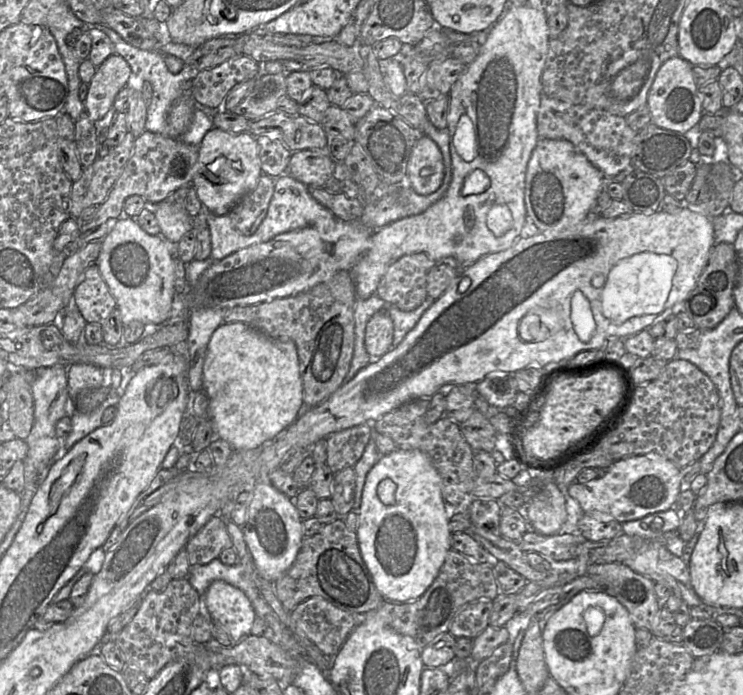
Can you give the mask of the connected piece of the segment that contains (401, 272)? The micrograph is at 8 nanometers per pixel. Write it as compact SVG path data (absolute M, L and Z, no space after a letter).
M424 253L402 256L389 266L376 294L401 310L418 308L427 298L427 273L435 264L437 262Z

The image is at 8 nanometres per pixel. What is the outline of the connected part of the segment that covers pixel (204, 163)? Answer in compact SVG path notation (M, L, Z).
M213 127L198 146L198 160L191 186L204 209L217 215L228 215L238 201L252 192L263 174L257 139L248 132L231 133Z

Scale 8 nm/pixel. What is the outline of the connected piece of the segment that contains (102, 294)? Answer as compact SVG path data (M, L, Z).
M96 264L85 269L74 289L72 305L87 323L100 325L116 308L116 301Z

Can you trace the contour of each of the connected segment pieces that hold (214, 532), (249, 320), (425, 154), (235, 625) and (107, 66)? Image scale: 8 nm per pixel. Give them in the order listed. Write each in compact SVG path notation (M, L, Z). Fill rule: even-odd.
M217 514L211 517L185 546L190 565L205 565L219 557L220 553L232 546L231 537L226 528L226 520Z
M339 271L329 280L298 295L225 309L224 323L242 322L270 337L293 341L300 364L303 401L305 406L314 407L345 383L355 346L356 299L353 273Z
M427 135L416 142L407 167L406 184L420 195L434 193L444 179L443 156L438 145Z
M216 580L202 595L202 600L203 610L224 627L234 643L251 634L256 614L242 590Z
M112 54L96 67L88 84L87 97L83 102L84 114L94 123L106 123L109 113L114 112L113 102L116 95L133 83L129 64L123 57Z

